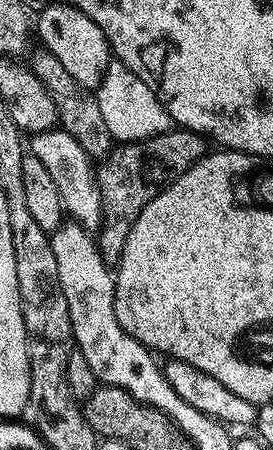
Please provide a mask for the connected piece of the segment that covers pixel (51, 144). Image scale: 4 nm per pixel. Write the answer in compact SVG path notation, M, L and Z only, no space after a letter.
M55 126L46 132L33 133L28 140L28 152L40 158L48 174L52 174L60 190L65 215L84 226L91 234L97 233L102 227L102 199L98 189L96 164L88 154L84 154L80 142L76 142L76 138L72 138L72 134L68 134L62 127Z

